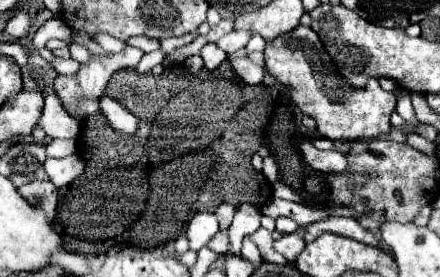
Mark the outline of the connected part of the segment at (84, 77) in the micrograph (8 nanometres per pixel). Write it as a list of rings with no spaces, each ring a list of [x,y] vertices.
[[[130,45],[122,53],[116,53],[116,55],[106,55],[106,57],[92,55],[92,61],[82,65],[78,75],[72,77],[58,75],[56,77],[54,81],[56,95],[60,97],[66,109],[74,107],[82,97],[100,101],[100,97],[104,95],[104,87],[108,79],[112,77],[112,73],[122,67],[124,69],[136,67],[142,55],[144,55],[142,49],[136,49]]]

